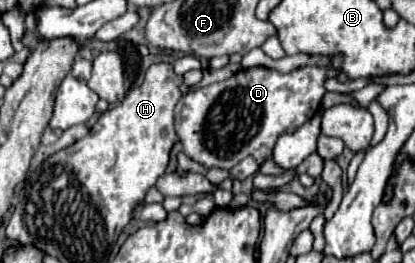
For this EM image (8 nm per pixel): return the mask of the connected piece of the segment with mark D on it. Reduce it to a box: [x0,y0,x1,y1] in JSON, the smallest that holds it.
[175,54,343,170]

